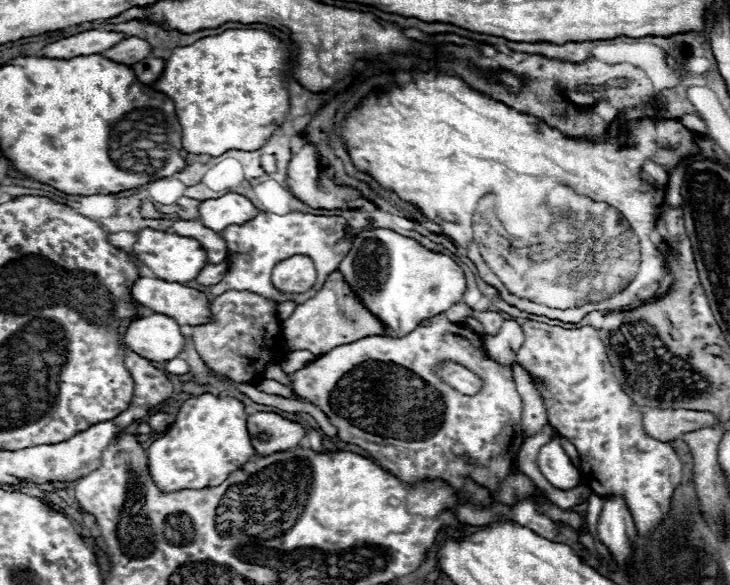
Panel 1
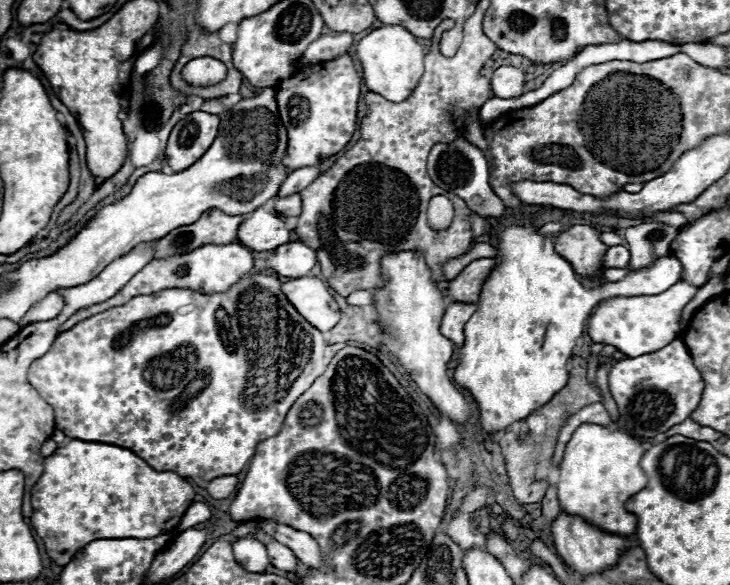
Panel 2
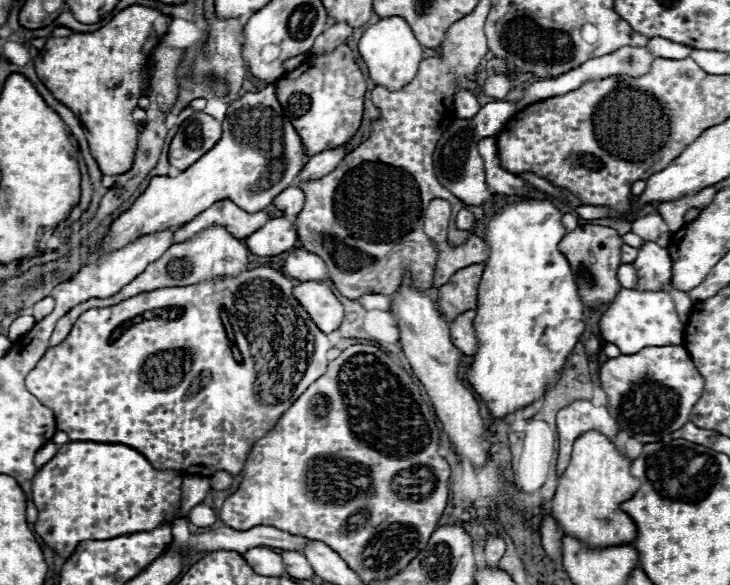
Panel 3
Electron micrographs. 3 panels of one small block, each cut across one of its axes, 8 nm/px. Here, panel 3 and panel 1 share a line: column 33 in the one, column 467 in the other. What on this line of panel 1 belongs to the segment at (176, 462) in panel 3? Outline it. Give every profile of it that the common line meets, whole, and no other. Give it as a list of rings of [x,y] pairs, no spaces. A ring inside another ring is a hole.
[[[444,364],[440,370],[438,370],[438,376],[442,380],[446,380],[450,386],[454,386],[456,390],[460,390],[462,394],[476,394],[482,386],[480,378],[476,374],[472,374],[470,370],[466,370],[464,366],[460,364]]]

